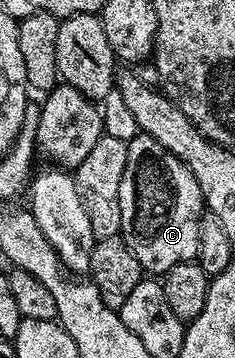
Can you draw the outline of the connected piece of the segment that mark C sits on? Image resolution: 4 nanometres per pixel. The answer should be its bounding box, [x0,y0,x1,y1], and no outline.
[121,135,205,274]

